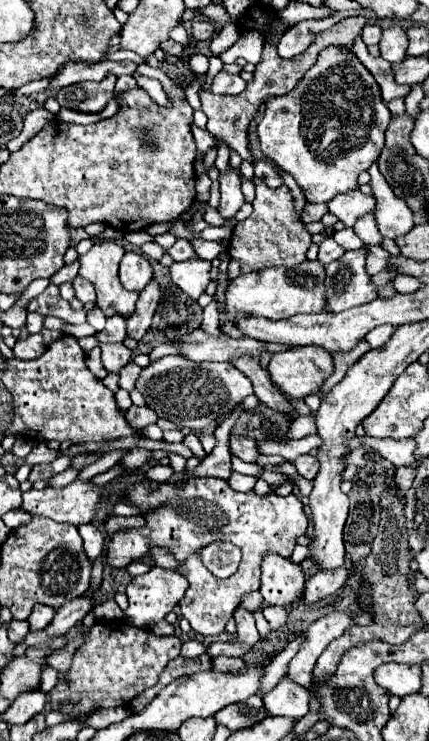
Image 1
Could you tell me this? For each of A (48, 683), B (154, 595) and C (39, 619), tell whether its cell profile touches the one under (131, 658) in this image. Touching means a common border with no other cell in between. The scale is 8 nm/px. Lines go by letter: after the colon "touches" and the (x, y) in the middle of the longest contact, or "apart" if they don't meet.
A: touches (55, 684)
B: touches (135, 625)
C: apart

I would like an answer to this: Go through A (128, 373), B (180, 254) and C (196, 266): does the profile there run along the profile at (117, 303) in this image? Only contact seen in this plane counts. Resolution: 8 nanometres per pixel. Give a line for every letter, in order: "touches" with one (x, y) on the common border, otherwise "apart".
A: apart
B: apart
C: apart

